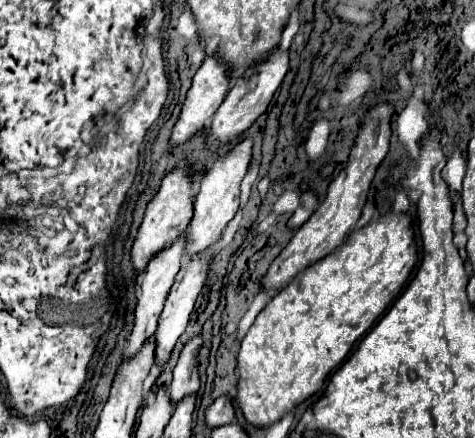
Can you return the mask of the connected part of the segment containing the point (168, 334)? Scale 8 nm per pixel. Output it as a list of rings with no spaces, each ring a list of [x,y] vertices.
[[[212,248],[208,250],[202,250],[198,254],[194,254],[192,258],[184,260],[176,280],[174,280],[174,286],[170,290],[170,296],[164,304],[164,310],[162,310],[162,316],[160,316],[160,322],[158,322],[158,328],[156,328],[156,336],[158,336],[158,348],[156,348],[156,362],[164,360],[170,356],[176,340],[184,334],[186,326],[188,326],[188,320],[190,320],[190,314],[194,310],[194,304],[196,304],[196,298],[200,296],[202,288],[206,286],[206,278],[212,270]]]

